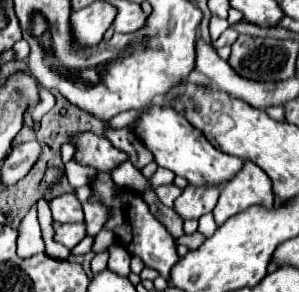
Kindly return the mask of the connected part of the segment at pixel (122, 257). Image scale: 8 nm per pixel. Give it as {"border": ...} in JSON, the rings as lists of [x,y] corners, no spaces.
{"border":[[[112,244],[108,248],[110,252],[110,260],[108,260],[108,268],[120,276],[128,276],[130,274],[130,254],[126,252],[126,248],[122,248],[120,244]]]}

